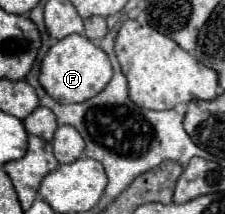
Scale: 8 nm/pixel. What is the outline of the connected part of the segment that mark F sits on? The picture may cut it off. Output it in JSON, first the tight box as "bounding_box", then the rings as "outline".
{"bounding_box":[39,34,113,104],"outline":[[[71,34],[55,42],[43,58],[39,82],[45,92],[61,104],[77,104],[99,94],[111,80],[113,68],[107,54],[83,34]]]}

